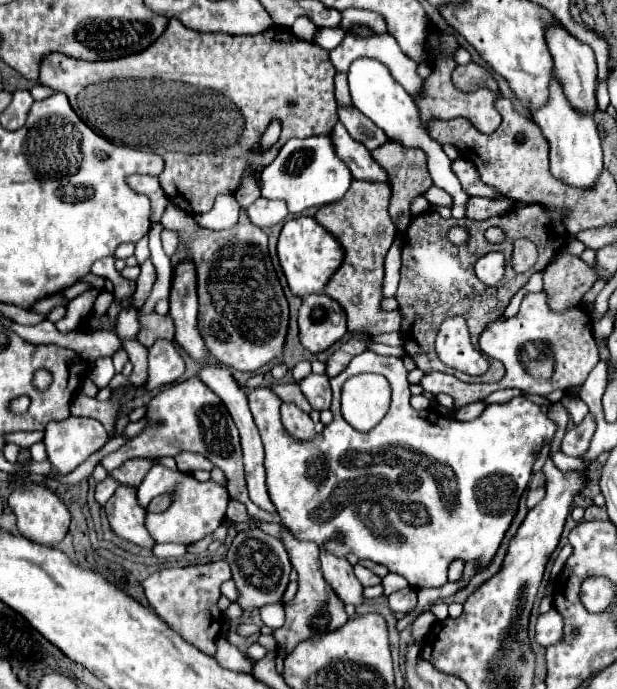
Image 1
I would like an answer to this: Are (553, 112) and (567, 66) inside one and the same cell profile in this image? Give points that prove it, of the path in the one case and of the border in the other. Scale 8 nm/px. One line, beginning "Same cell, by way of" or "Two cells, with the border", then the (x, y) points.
Two cells, with the border (554, 77), (562, 86), (565, 98), (567, 98), (569, 104), (580, 115), (593, 116)

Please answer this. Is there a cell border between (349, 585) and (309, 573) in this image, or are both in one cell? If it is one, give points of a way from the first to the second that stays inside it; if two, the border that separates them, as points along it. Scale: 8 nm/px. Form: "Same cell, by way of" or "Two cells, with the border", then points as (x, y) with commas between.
Two cells, with the border (320, 549), (320, 563), (325, 582), (331, 586), (335, 594), (340, 598), (340, 601), (344, 602), (344, 605)

